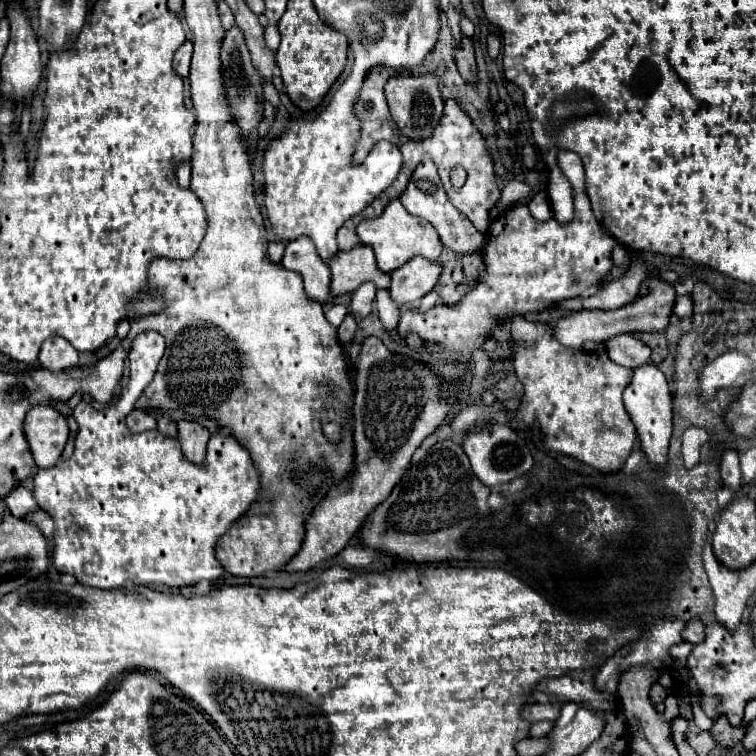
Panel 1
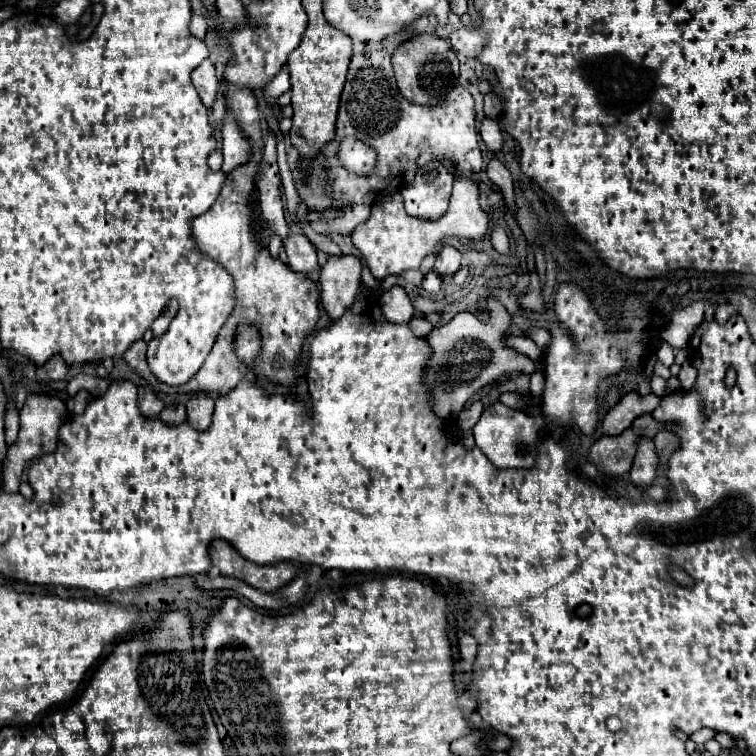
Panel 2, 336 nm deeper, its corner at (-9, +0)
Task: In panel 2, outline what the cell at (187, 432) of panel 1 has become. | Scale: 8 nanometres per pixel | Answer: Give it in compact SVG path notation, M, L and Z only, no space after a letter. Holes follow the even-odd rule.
M195 394L187 402L187 422L195 430L207 430L213 416L213 398L207 394Z

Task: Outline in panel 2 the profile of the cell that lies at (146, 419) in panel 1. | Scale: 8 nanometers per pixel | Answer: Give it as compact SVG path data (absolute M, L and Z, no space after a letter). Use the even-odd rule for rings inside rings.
M139 388L139 410L143 416L147 418L155 418L159 416L159 412L163 410L163 400L159 400L151 390L147 388Z

